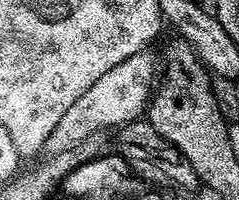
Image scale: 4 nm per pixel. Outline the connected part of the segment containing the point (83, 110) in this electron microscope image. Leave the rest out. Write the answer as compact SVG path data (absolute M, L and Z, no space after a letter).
M144 50L133 54L133 58L125 58L125 62L101 74L101 78L97 78L97 82L93 82L93 86L89 86L89 90L85 90L85 94L81 94L81 98L77 98L77 102L73 102L73 106L61 114L61 122L57 122L49 134L46 151L53 153L67 150L69 146L81 142L81 138L89 138L89 134L115 130L131 120L140 119L147 111L157 83L157 56L153 53Z

